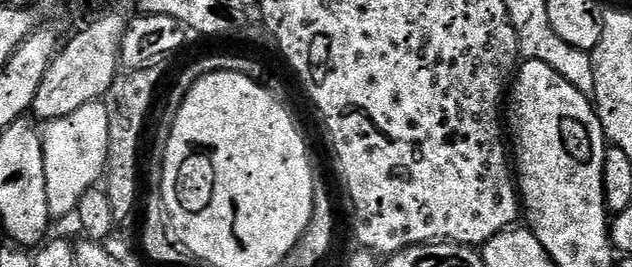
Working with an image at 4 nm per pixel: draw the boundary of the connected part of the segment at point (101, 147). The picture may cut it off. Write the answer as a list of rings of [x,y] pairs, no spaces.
[[[99,101],[80,105],[76,113],[68,113],[68,117],[51,119],[42,131],[42,148],[44,149],[44,189],[48,189],[48,209],[55,220],[65,215],[73,216],[78,210],[80,199],[84,193],[95,190],[94,183],[103,178],[108,161],[108,109],[105,102]]]

